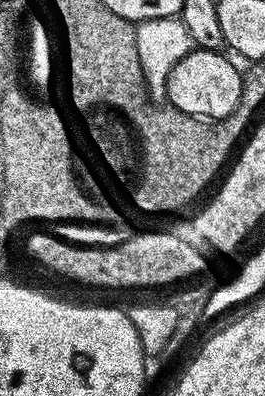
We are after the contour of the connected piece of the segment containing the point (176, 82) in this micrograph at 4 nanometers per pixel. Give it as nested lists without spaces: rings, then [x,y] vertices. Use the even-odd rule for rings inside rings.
[[[196,47],[174,63],[166,86],[167,100],[174,108],[197,119],[229,117],[235,111],[242,95],[244,79],[241,70],[236,70],[235,63],[223,55],[220,51]]]

